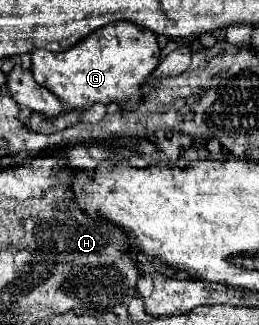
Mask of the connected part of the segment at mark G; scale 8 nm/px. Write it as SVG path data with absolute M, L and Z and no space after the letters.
M118 21L96 29L68 51L62 51L60 59L46 49L32 49L30 57L34 79L58 99L70 103L72 109L88 109L94 103L110 101L134 109L140 99L140 85L148 81L160 61L160 47L152 31L128 21Z

